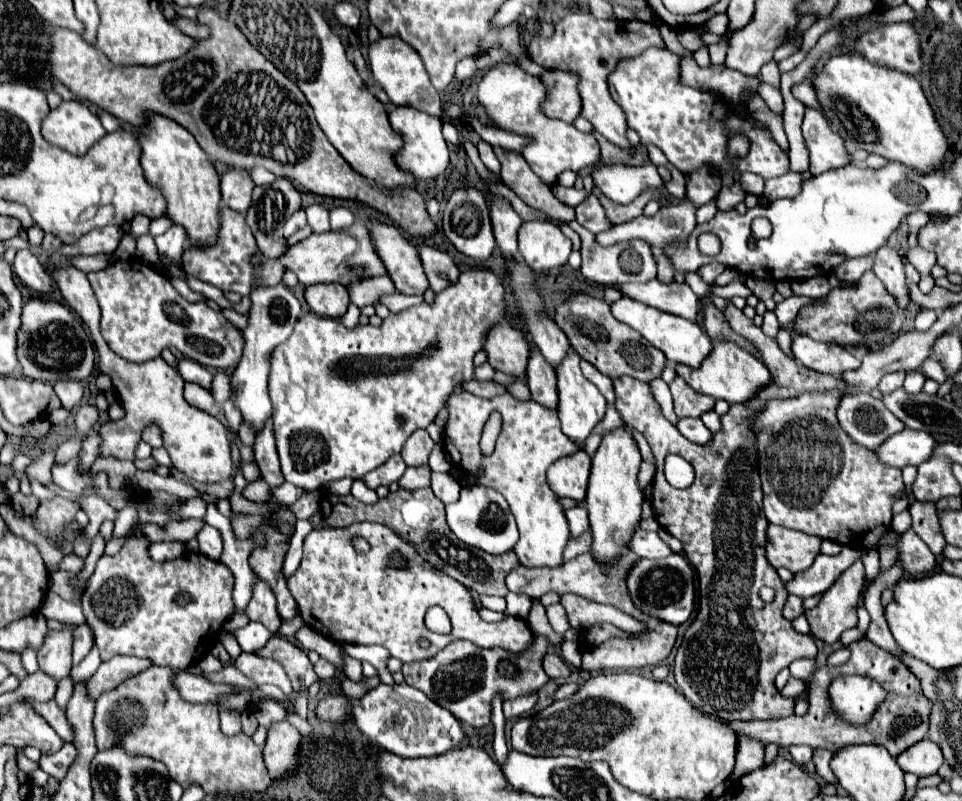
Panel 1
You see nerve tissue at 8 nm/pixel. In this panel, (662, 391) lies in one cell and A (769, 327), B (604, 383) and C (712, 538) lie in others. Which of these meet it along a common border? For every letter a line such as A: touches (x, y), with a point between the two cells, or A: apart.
A: apart
B: apart
C: touches (658, 406)

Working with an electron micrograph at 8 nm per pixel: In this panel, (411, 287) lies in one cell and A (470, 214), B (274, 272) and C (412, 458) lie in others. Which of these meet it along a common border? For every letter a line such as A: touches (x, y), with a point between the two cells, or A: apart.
A: apart
B: touches (376, 249)
C: apart

